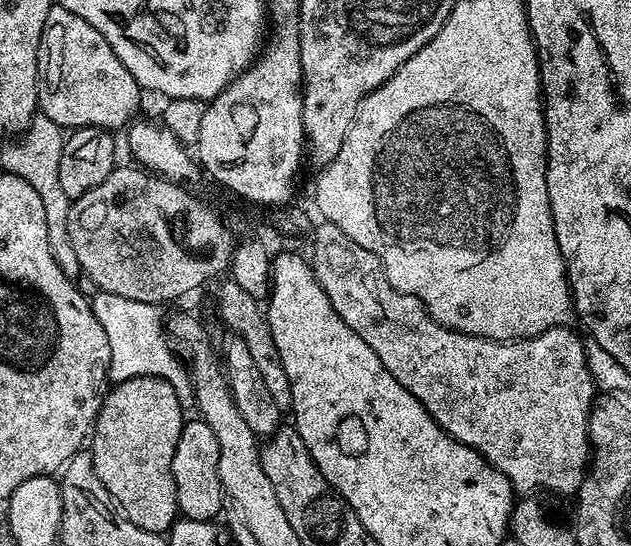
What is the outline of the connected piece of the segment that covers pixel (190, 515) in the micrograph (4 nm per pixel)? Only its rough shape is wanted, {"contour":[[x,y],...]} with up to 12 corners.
{"contour":[[201,417],[183,422],[172,457],[178,510],[222,515],[220,441]]}

